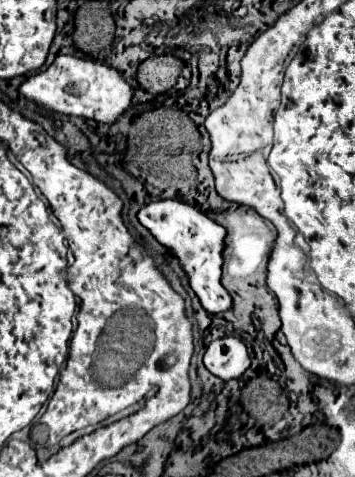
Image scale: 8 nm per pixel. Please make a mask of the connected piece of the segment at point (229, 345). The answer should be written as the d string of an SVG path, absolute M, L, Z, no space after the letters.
M234 336L212 341L204 354L203 362L218 378L240 378L250 368L250 354L242 341Z

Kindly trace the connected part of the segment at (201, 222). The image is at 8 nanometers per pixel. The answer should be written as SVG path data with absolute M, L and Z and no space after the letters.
M156 200L146 204L140 212L138 212L138 220L142 222L144 228L148 228L152 232L152 236L168 246L170 250L174 250L174 254L182 260L184 270L190 278L190 286L196 292L196 296L200 298L202 306L208 312L226 312L232 308L232 298L228 294L228 290L222 286L220 278L222 278L222 252L224 252L224 238L226 238L226 228L220 226L216 220L212 220L208 214L204 214L200 208L190 206L182 200Z

